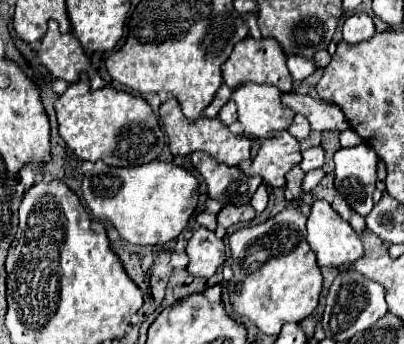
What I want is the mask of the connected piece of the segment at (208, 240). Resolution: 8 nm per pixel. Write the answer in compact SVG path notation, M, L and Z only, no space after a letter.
M197 228L185 248L189 256L187 272L193 276L211 278L215 270L225 262L225 244L211 230Z

